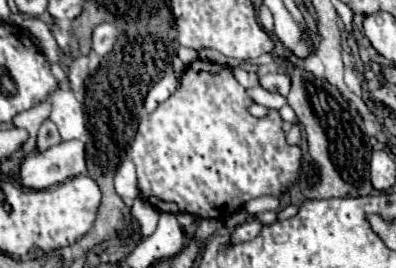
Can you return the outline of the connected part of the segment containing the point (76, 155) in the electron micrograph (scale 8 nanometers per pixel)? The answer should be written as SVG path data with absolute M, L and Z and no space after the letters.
M70 140L50 146L44 152L30 152L20 168L22 186L42 190L54 184L62 184L70 176L86 174L84 142Z

